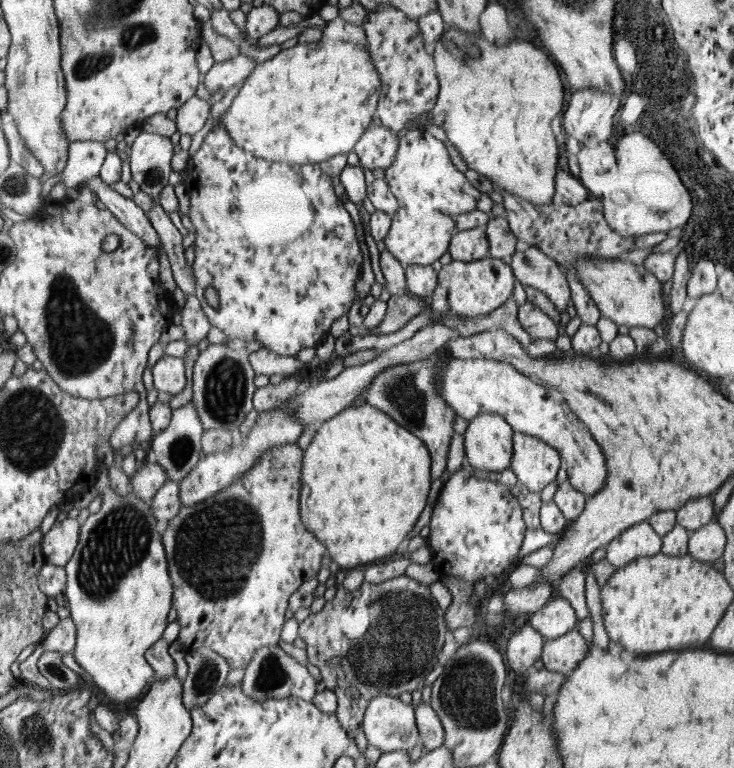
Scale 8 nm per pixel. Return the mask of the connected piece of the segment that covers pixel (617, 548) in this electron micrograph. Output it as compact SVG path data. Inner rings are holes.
M648 521L622 531L606 547L605 560L622 568L636 558L655 556L661 553L662 537L651 528Z

